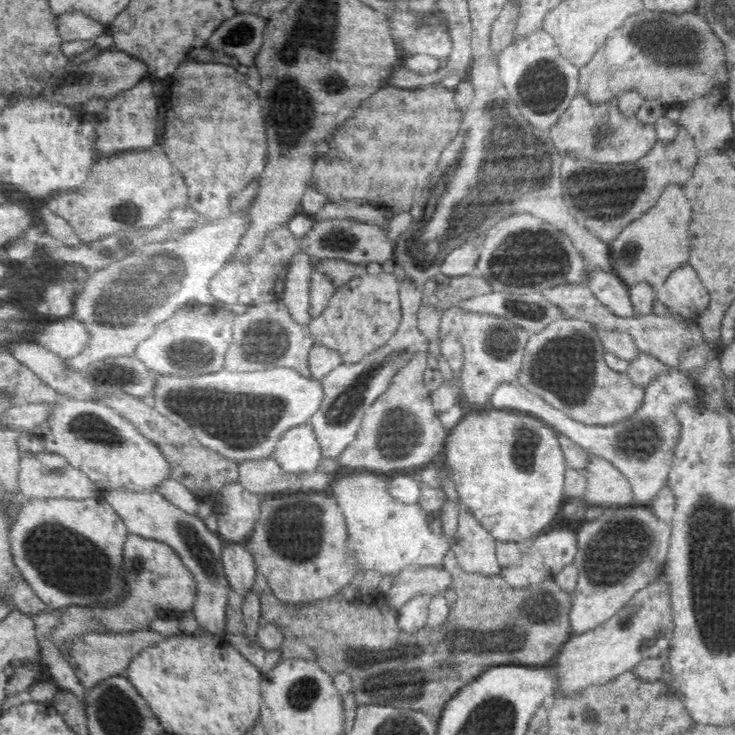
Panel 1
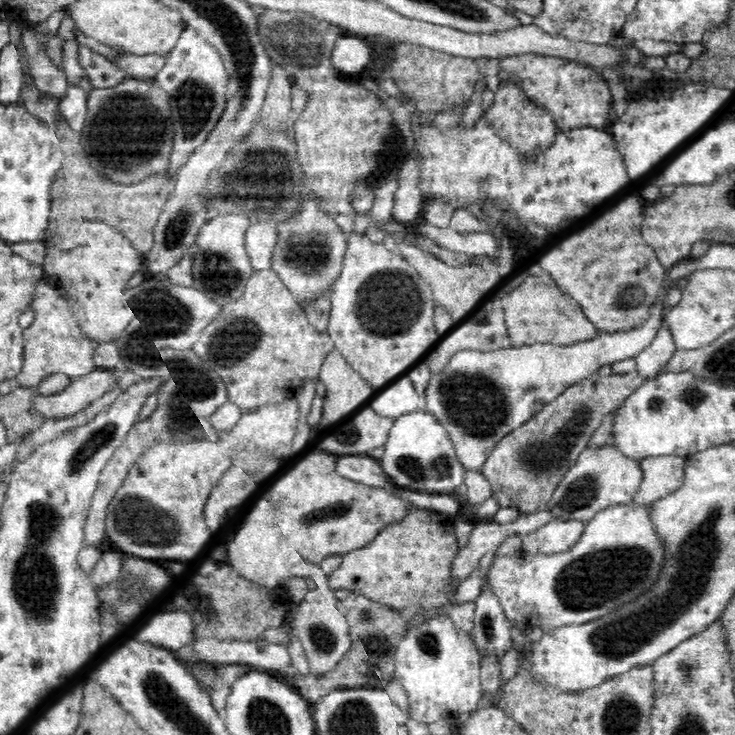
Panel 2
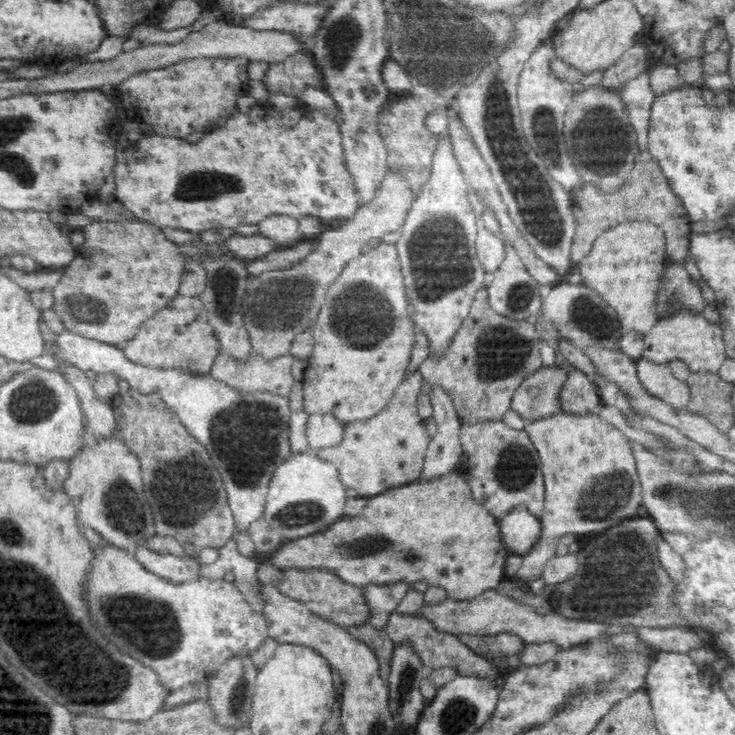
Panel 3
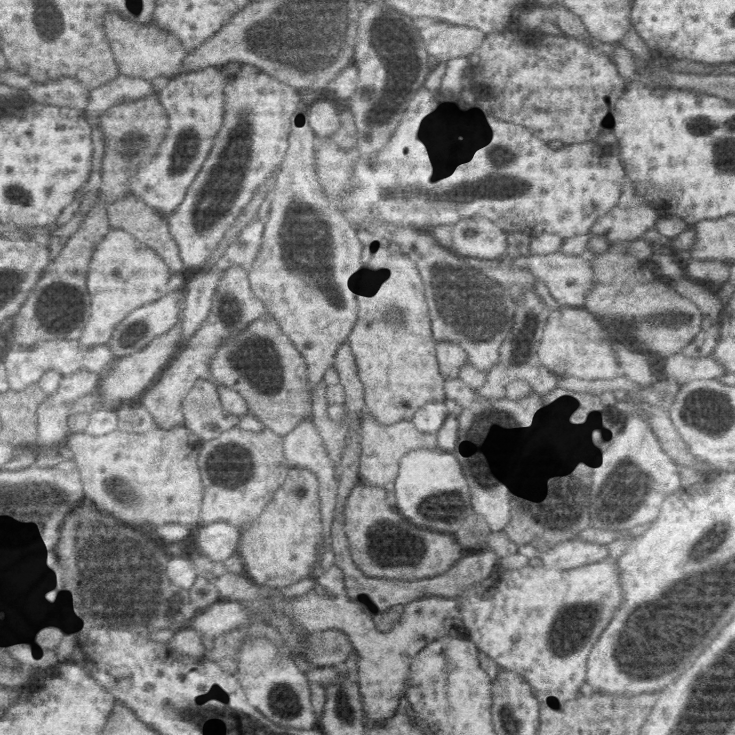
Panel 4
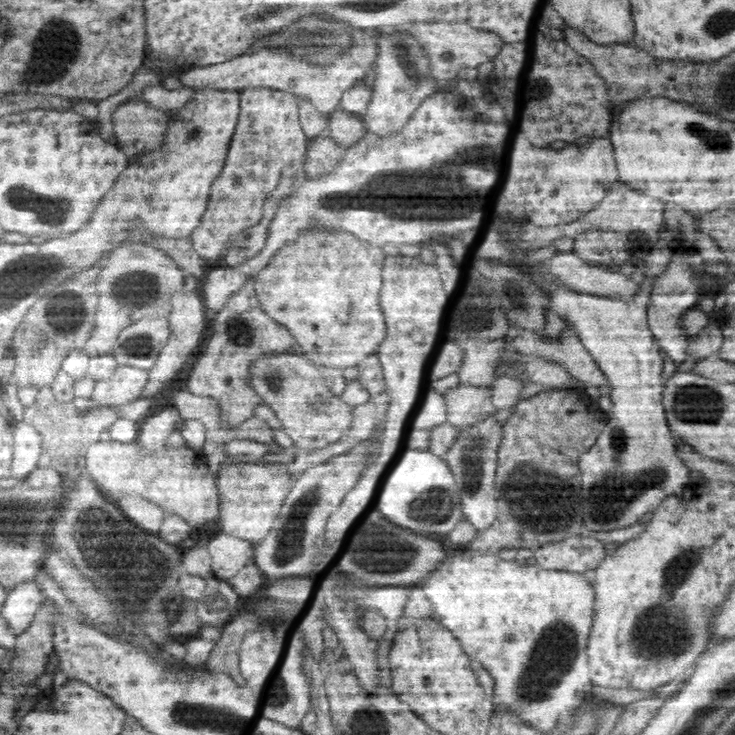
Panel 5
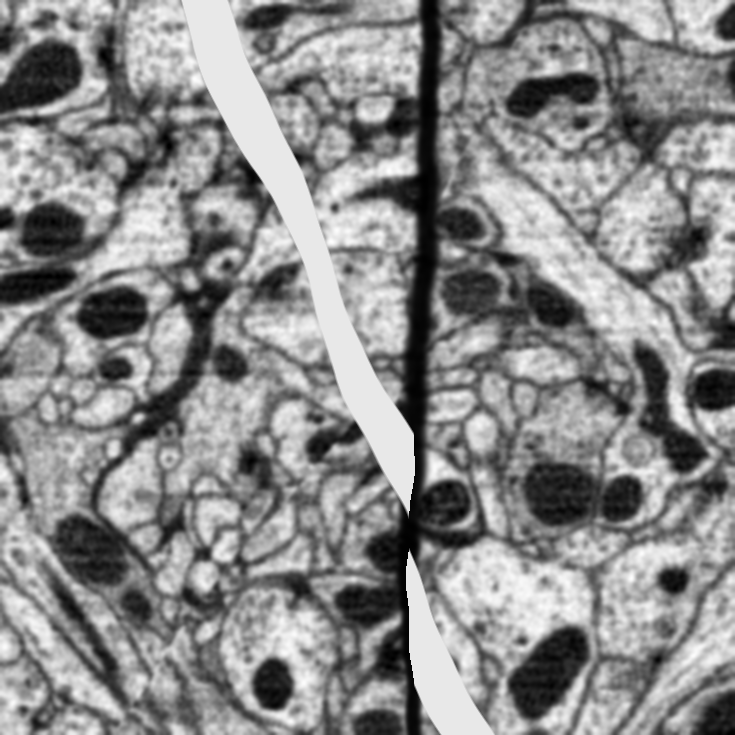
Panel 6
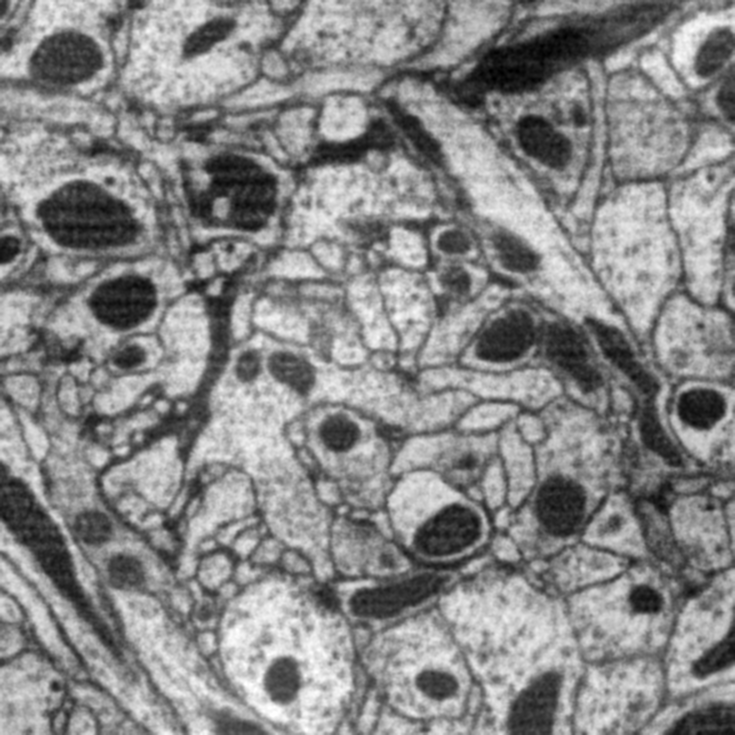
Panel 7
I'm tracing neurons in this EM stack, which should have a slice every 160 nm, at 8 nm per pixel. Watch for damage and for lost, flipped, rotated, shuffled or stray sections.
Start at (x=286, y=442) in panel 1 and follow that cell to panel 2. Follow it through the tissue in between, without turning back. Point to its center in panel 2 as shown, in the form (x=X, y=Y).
(x=419, y=458)

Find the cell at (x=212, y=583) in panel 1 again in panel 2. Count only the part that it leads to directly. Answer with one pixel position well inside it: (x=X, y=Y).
(x=603, y=479)

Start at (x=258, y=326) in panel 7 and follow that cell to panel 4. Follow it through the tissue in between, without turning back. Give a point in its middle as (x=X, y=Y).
(x=307, y=272)

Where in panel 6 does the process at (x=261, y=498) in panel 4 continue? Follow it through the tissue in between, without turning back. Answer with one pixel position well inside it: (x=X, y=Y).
(x=226, y=549)

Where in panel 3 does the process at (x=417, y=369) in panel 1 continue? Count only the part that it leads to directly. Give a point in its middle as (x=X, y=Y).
(x=386, y=454)

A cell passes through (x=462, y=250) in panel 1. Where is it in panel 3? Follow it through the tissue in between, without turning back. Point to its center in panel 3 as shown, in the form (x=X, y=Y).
(x=490, y=249)

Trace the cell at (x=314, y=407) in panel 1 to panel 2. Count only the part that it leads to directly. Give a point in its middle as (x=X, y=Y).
(x=480, y=398)

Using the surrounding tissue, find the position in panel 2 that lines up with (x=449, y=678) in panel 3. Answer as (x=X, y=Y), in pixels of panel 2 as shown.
(x=282, y=670)

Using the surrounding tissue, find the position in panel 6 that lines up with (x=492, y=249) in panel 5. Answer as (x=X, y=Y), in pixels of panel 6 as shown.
(x=509, y=240)

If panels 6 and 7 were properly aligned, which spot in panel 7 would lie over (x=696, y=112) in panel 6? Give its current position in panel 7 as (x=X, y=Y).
(x=678, y=130)

